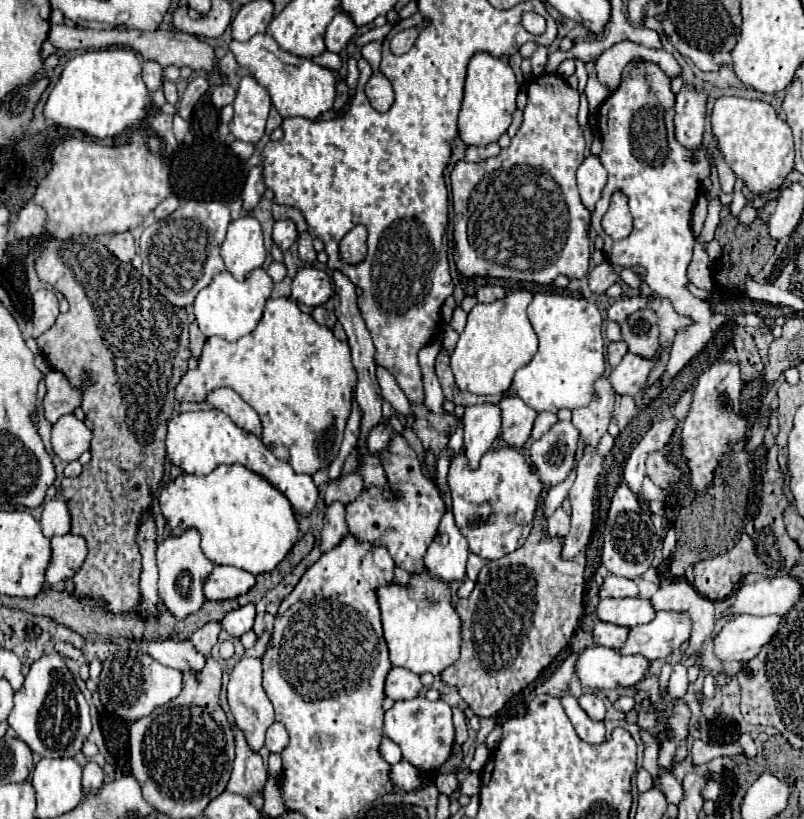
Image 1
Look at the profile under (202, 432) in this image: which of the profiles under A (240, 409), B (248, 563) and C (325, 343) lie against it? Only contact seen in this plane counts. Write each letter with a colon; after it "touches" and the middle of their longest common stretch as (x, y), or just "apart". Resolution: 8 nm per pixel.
A: touches (234, 422)
B: touches (253, 472)
C: touches (281, 459)

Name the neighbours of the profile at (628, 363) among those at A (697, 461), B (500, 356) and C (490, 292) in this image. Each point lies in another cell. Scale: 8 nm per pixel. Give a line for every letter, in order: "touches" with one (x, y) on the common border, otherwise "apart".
A: apart
B: apart
C: apart

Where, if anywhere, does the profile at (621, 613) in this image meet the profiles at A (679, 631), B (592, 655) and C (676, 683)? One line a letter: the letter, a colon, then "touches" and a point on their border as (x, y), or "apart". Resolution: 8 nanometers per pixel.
A: touches (646, 622)
B: apart
C: apart

